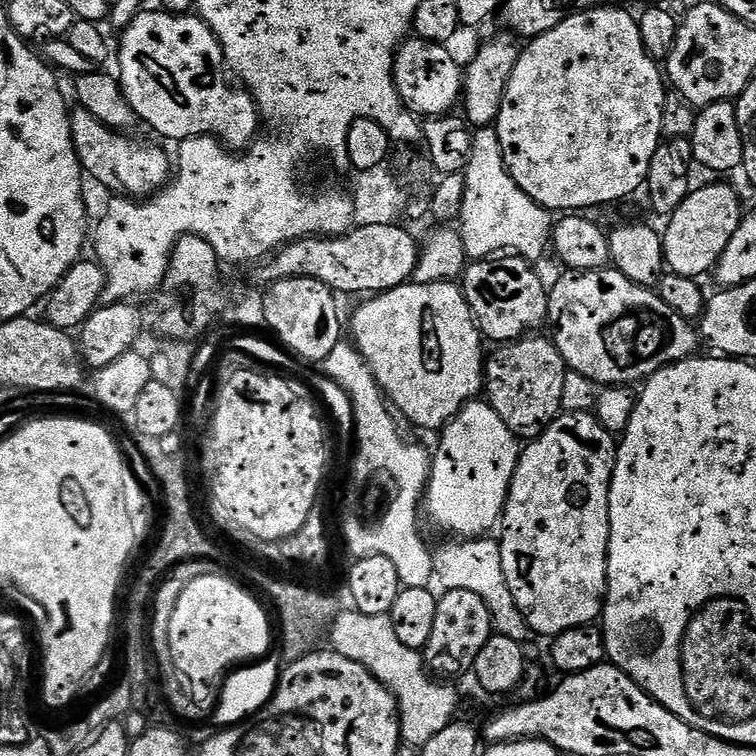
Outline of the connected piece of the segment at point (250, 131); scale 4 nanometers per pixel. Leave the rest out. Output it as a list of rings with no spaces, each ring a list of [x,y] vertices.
[[[142,10],[123,29],[120,40],[120,88],[129,106],[160,136],[179,142],[193,140],[196,136],[215,135],[229,150],[244,150],[257,139],[256,127],[261,127],[262,117],[255,100],[243,87],[228,85],[229,69],[226,67],[224,51],[218,38],[205,20],[196,14],[173,14],[163,10]]]

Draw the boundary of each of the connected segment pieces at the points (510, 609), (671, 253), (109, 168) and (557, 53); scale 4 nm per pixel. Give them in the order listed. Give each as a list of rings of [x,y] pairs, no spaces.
[[[493,537],[468,538],[450,540],[448,544],[433,551],[433,577],[443,591],[469,590],[478,594],[487,604],[494,617],[494,628],[499,635],[514,638],[521,642],[530,636],[528,623],[514,602],[514,594],[510,594],[510,586],[506,582],[506,574],[502,570],[502,554],[500,545]]]
[[[708,184],[705,188],[693,187],[688,197],[667,217],[665,228],[662,228],[664,242],[664,262],[667,271],[673,276],[691,276],[701,278],[713,271],[726,246],[730,246],[730,238],[734,238],[734,230],[738,230],[742,219],[742,207],[736,192],[728,184]]]
[[[83,106],[71,113],[72,137],[76,153],[80,159],[81,169],[89,177],[92,176],[112,194],[123,194],[128,198],[151,198],[167,185],[174,172],[174,164],[156,144],[143,144],[140,140],[131,140],[117,130],[104,123],[101,117],[87,112]]]
[[[619,6],[579,12],[562,22],[558,22],[558,26],[554,26],[554,30],[546,30],[546,34],[531,37],[523,45],[518,62],[510,74],[502,98],[502,106],[496,115],[494,125],[509,174],[534,202],[548,209],[552,214],[558,214],[558,212],[560,212],[559,214],[576,214],[581,210],[588,210],[584,208],[596,208],[599,204],[616,204],[619,200],[634,195],[639,188],[641,191],[648,178],[654,150],[658,150],[658,146],[662,142],[662,110],[666,99],[664,84],[666,88],[666,80],[662,75],[661,65],[653,60],[648,55],[648,51],[644,49],[637,17],[623,12]]]

